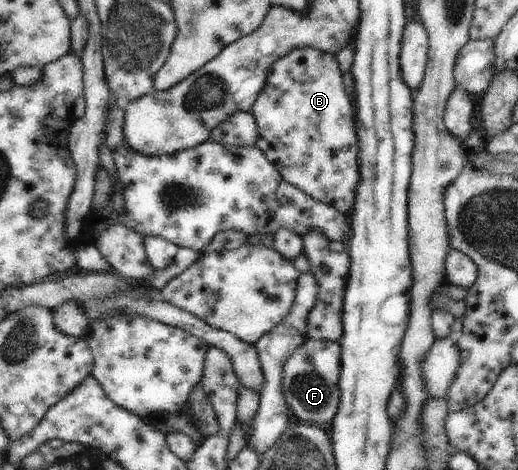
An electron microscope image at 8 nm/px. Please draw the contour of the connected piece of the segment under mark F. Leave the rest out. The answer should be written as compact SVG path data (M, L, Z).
M306 339L283 366L282 392L294 422L328 424L336 416L341 399L341 344L339 341Z

